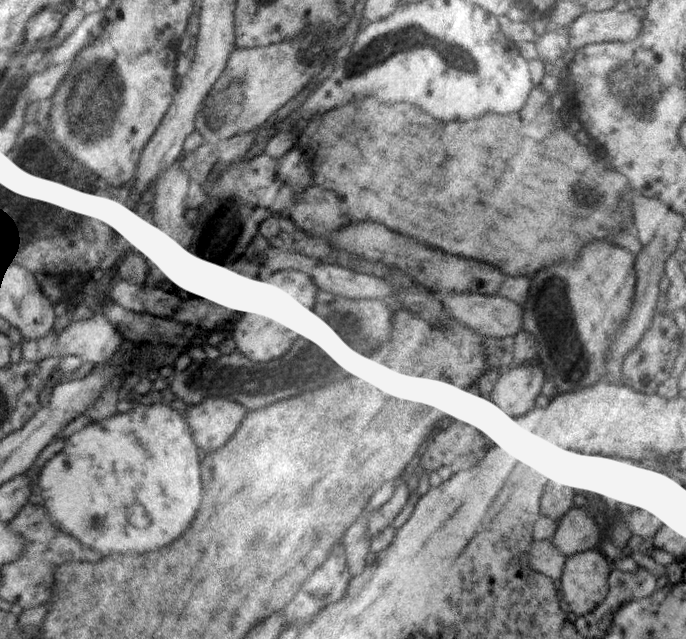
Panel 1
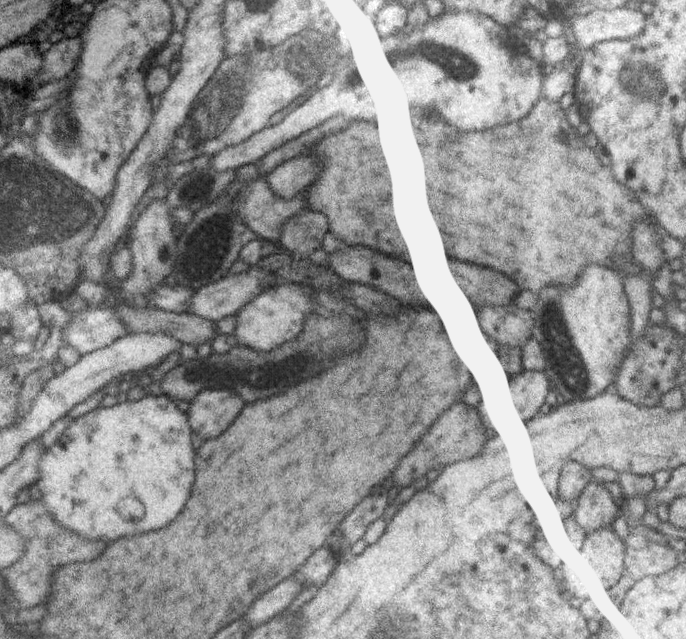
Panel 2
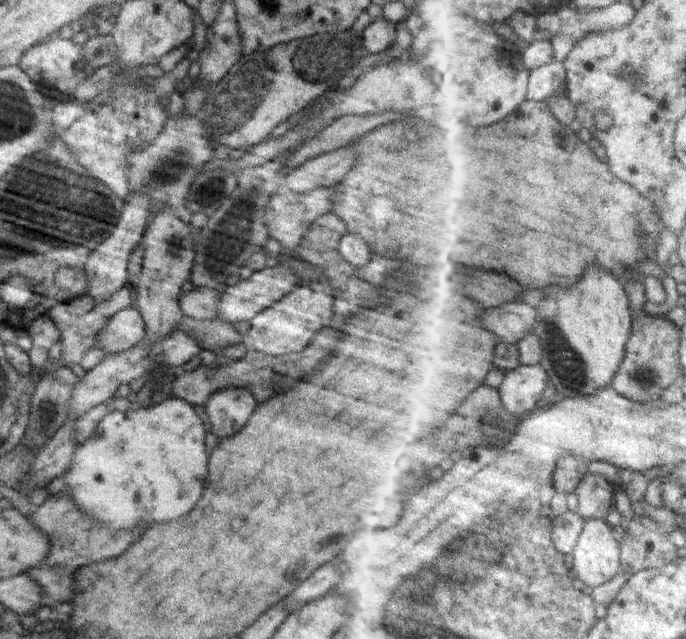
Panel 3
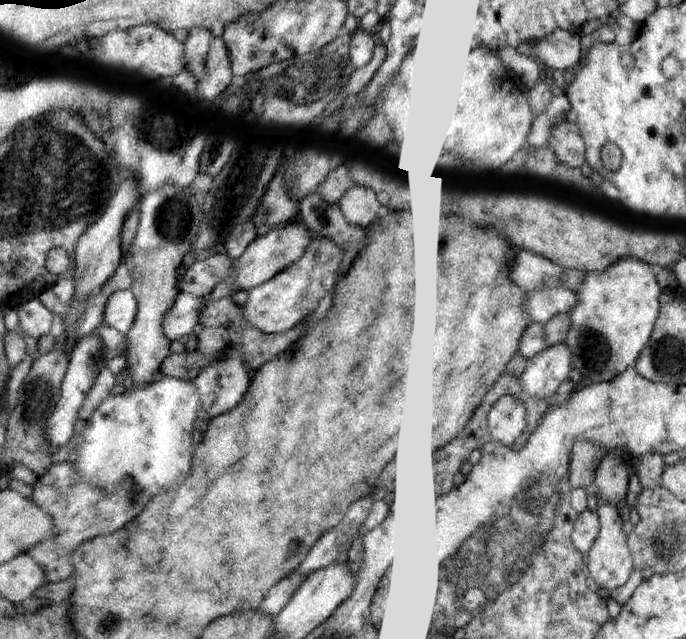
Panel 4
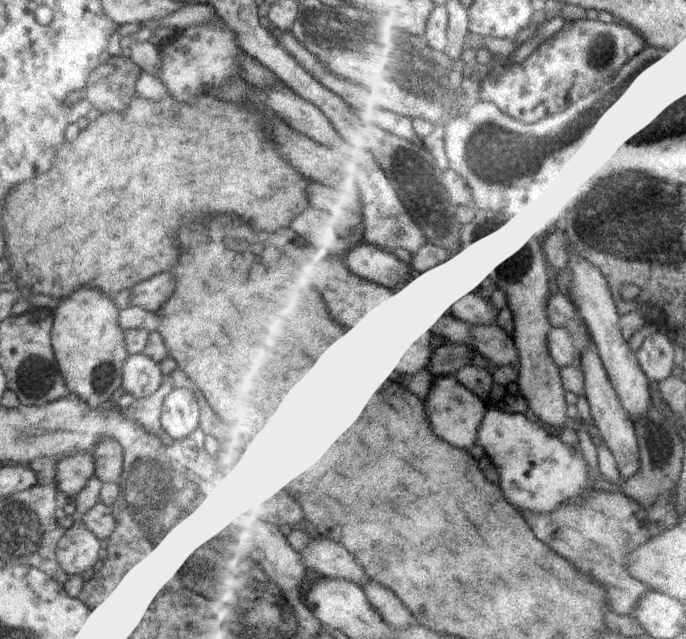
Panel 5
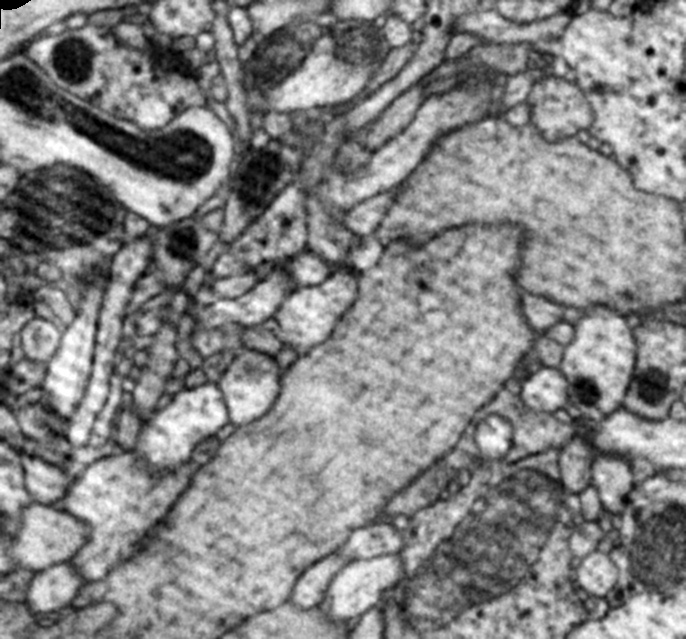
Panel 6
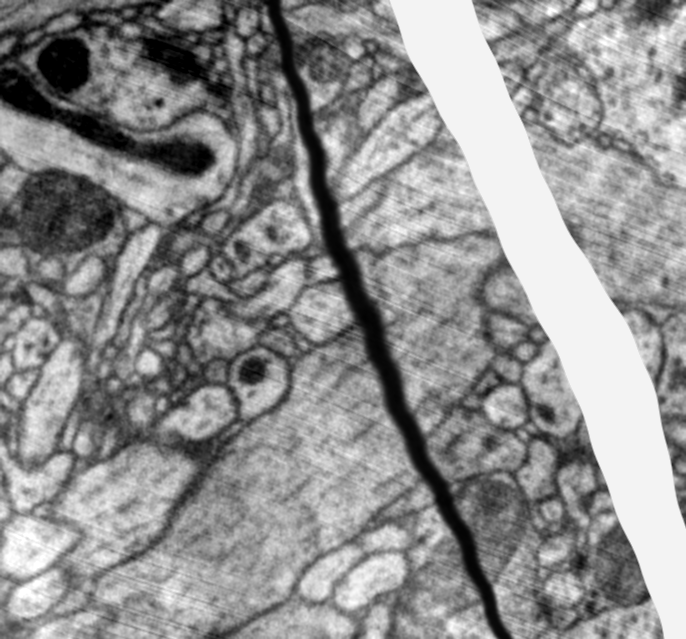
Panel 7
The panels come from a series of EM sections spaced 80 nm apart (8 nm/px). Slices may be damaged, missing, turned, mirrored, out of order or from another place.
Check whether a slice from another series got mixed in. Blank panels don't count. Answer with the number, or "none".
none

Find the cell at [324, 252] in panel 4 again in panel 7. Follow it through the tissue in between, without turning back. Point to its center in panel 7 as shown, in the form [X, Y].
[327, 309]

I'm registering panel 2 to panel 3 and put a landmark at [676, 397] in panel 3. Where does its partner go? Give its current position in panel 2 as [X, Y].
[680, 403]

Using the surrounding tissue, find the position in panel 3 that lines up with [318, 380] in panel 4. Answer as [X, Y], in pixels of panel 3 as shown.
[331, 400]

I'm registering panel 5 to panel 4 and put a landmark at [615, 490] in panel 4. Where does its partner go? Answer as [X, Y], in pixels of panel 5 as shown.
[78, 489]

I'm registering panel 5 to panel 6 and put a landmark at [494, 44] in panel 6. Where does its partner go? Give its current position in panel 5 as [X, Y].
[177, 21]

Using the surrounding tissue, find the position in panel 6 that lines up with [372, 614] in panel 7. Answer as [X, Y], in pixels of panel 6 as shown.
[376, 613]

